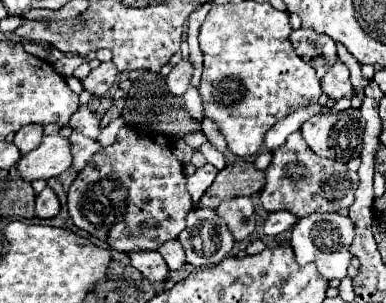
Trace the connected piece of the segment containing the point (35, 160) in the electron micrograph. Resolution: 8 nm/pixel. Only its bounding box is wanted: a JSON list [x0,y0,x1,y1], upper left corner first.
[16,134,72,182]

